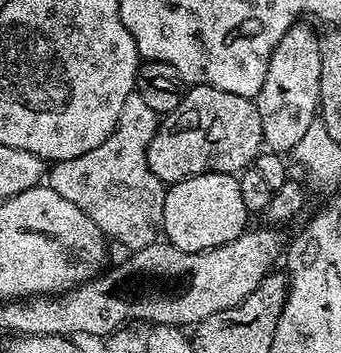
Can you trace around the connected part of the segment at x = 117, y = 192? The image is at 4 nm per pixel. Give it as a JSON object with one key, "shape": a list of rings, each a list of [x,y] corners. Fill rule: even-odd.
{"shape":[[[133,91],[126,95],[116,130],[106,143],[94,147],[94,151],[86,151],[86,155],[78,155],[78,159],[57,161],[46,173],[49,189],[58,191],[62,199],[90,215],[105,238],[125,245],[128,251],[153,245],[162,233],[166,186],[148,166],[150,139],[154,139],[160,122],[161,118],[142,100],[142,95]]]}

